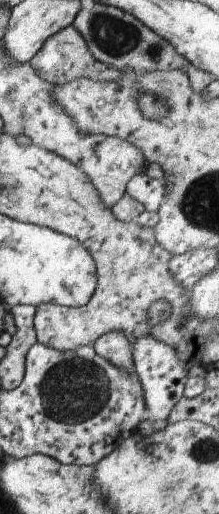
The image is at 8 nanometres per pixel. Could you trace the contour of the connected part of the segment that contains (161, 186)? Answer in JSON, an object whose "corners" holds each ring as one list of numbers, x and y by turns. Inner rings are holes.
{"corners":[[135,175,126,186,126,193,139,201,145,210,158,212,165,201,165,184,147,175]]}

